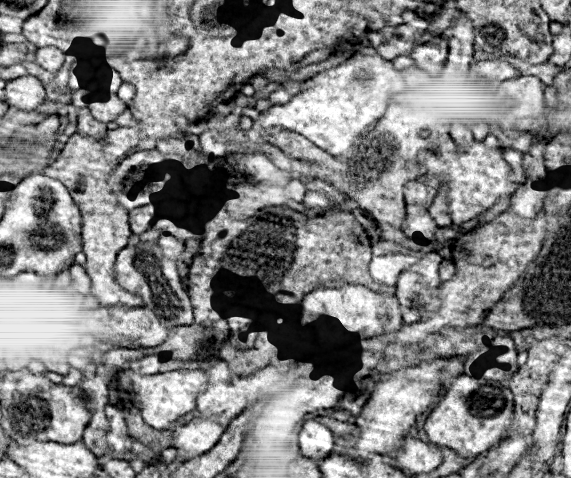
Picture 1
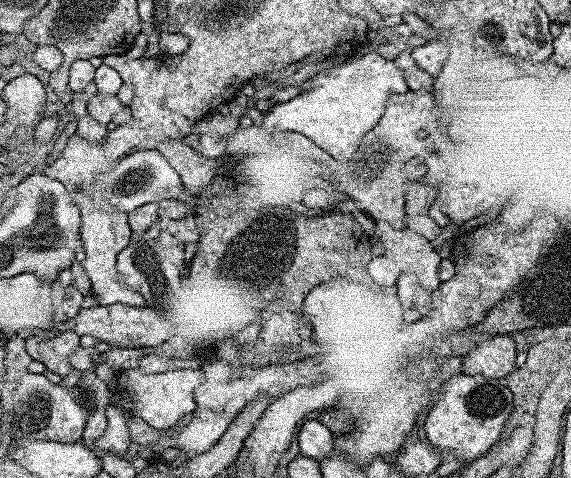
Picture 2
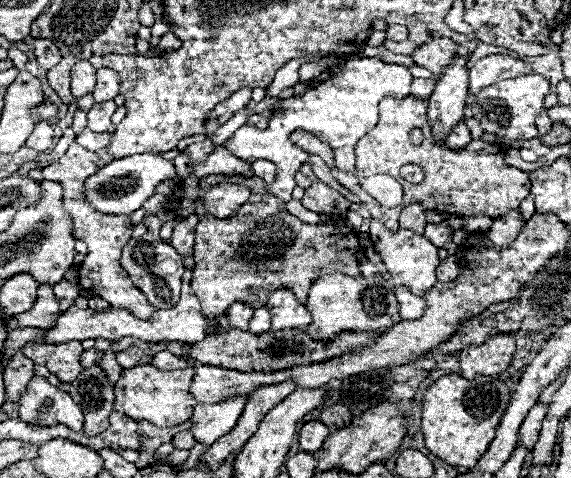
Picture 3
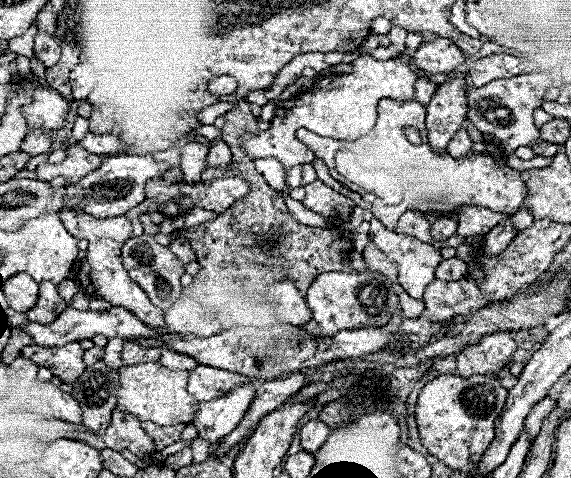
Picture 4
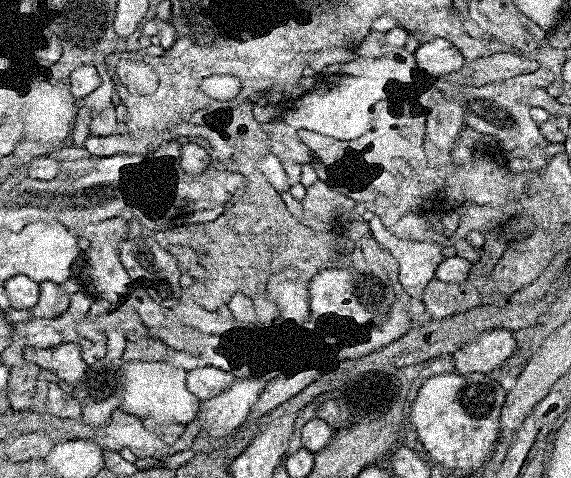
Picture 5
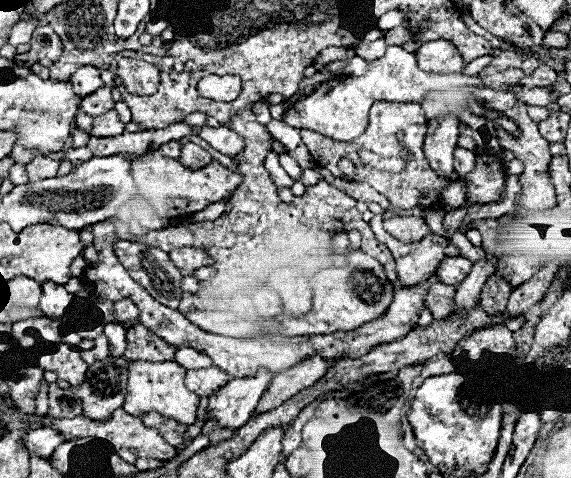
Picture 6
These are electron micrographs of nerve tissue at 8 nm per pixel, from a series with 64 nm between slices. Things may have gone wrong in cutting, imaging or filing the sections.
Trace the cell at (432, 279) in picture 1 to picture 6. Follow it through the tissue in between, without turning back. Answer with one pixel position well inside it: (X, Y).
(416, 264)

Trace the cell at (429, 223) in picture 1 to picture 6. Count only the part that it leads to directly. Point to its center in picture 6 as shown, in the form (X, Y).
(453, 219)

